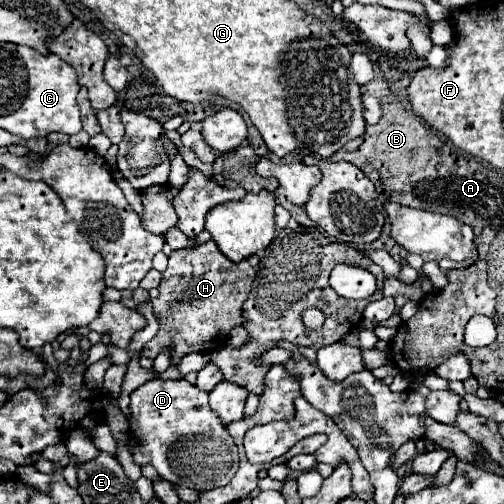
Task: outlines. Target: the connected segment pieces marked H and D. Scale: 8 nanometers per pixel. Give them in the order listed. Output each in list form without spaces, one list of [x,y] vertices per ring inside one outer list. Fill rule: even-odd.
[[[210,240],[206,244],[174,250],[170,264],[158,286],[160,296],[152,300],[160,330],[142,348],[142,356],[154,360],[162,350],[170,348],[172,364],[178,364],[192,352],[214,352],[228,344],[230,330],[242,324],[242,304],[246,302],[256,270],[248,260],[230,262]]]
[[[150,380],[136,388],[130,396],[130,446],[134,448],[134,462],[138,466],[154,466],[158,476],[176,484],[194,488],[198,492],[212,490],[218,486],[226,486],[232,476],[238,470],[240,456],[234,440],[226,432],[226,428],[216,420],[216,414],[212,412],[208,404],[208,392],[192,386],[188,380]]]

